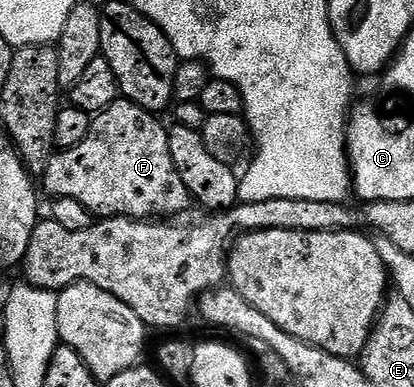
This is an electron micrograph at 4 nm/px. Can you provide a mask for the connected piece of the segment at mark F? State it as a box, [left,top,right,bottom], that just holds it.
[41,100,193,220]

